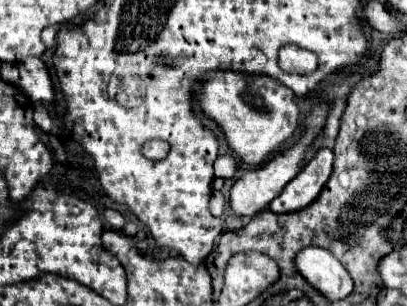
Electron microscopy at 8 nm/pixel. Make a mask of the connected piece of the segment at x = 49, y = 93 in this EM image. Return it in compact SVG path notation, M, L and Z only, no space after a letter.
M29 57L19 65L19 87L31 101L53 101L53 83L45 63L39 57Z

